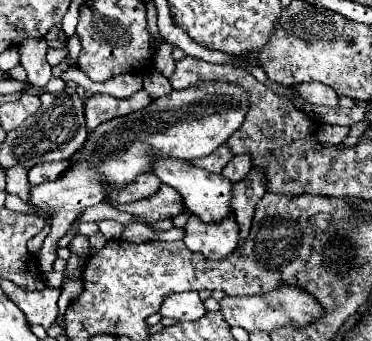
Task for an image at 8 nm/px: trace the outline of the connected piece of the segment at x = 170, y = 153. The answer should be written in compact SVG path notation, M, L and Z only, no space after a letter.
M208 82L196 84L186 90L174 90L168 96L152 100L146 108L128 116L102 122L88 134L84 146L74 154L70 168L58 180L30 188L30 202L42 210L48 210L52 218L52 232L46 236L38 254L38 266L42 274L52 272L56 260L56 240L60 240L70 224L88 206L100 204L112 192L132 184L136 176L150 174L156 158L178 158L184 162L212 154L224 144L236 128L240 128L248 100L246 92L236 84Z

